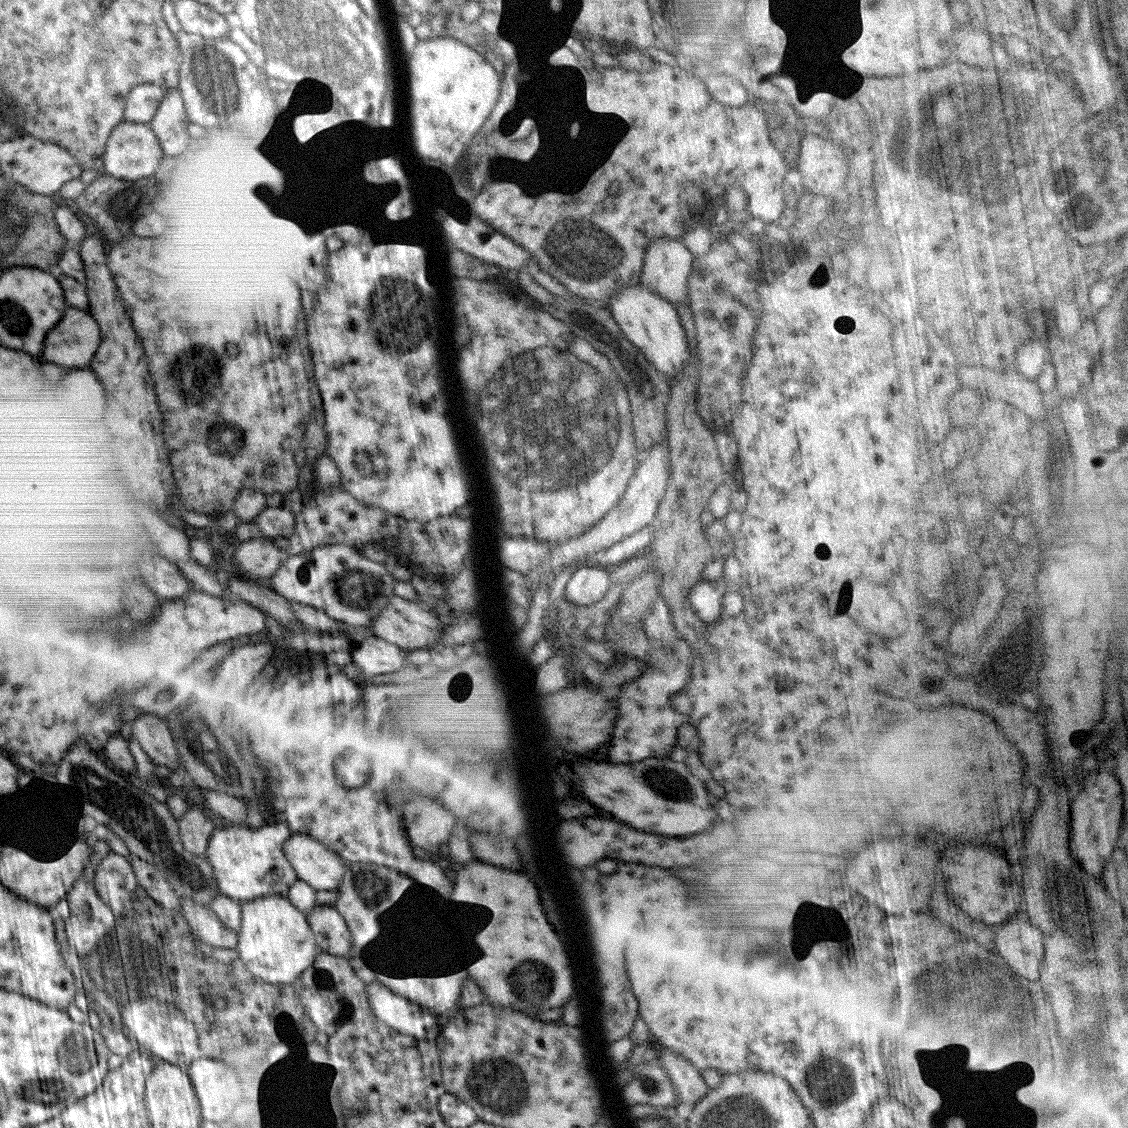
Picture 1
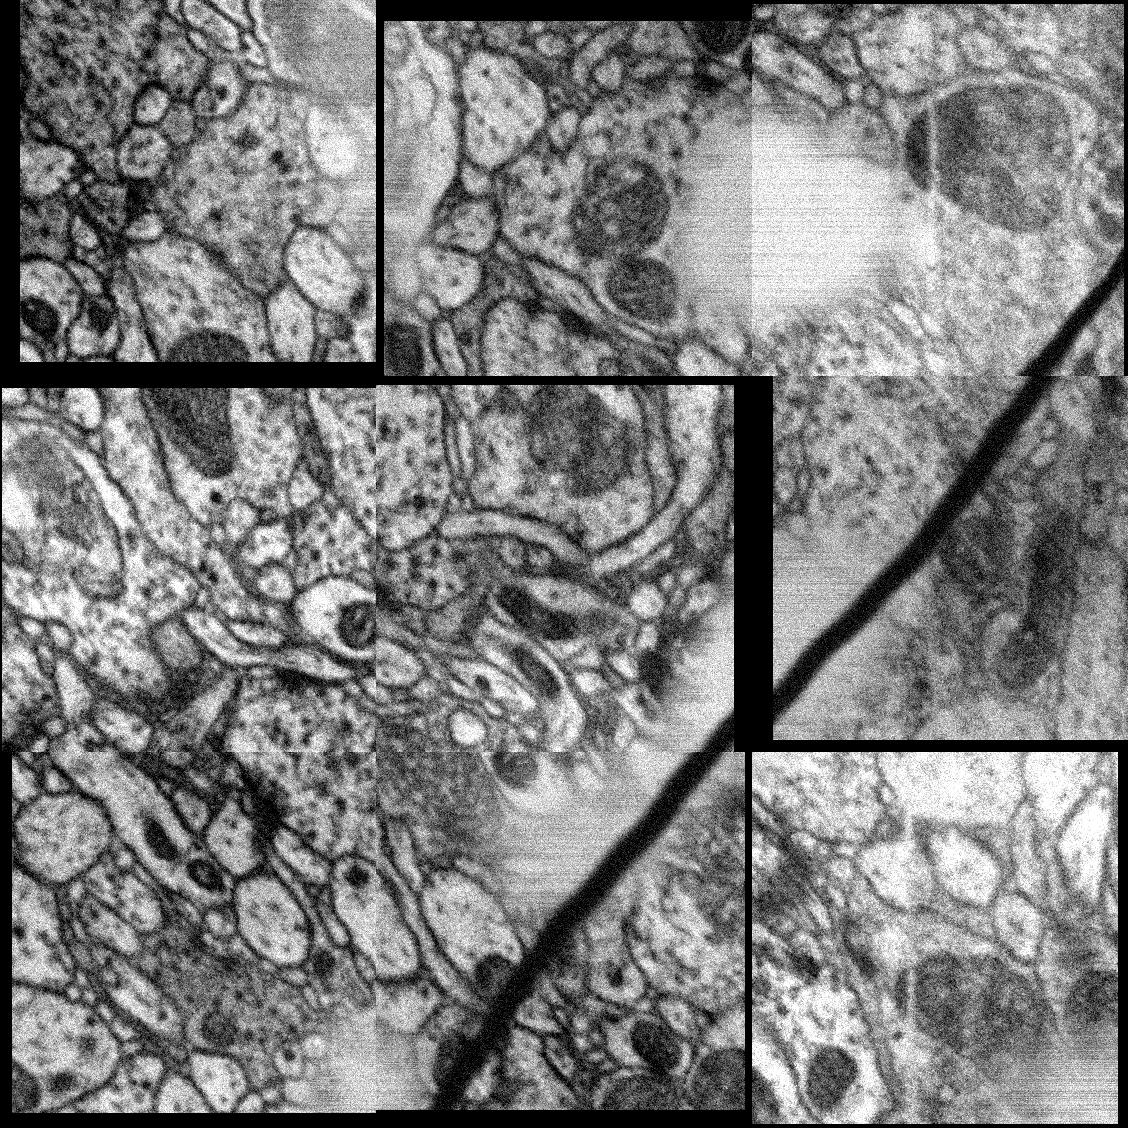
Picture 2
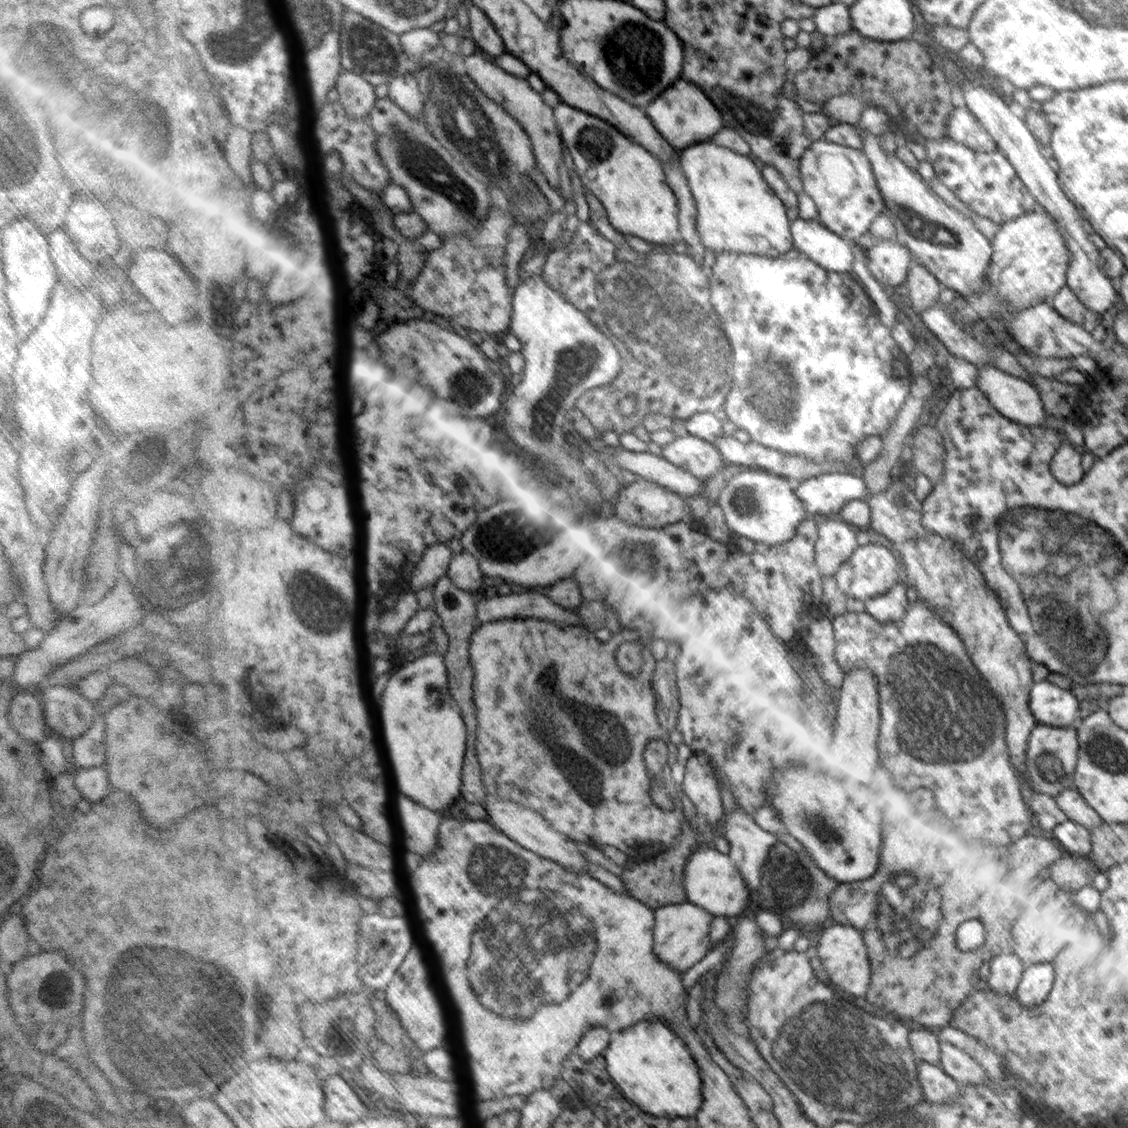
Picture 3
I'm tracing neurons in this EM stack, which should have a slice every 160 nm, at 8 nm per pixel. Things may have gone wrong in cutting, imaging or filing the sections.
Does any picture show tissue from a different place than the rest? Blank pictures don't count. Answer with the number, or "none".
none

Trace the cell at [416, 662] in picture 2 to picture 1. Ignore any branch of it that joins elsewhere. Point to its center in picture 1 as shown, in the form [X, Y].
[408, 625]

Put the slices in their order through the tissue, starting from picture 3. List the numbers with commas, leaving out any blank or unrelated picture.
3, 2, 1

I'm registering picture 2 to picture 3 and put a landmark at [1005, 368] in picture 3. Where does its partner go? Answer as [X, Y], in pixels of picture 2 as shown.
[107, 741]

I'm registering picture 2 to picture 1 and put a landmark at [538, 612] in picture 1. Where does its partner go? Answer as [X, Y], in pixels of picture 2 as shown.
[592, 628]

